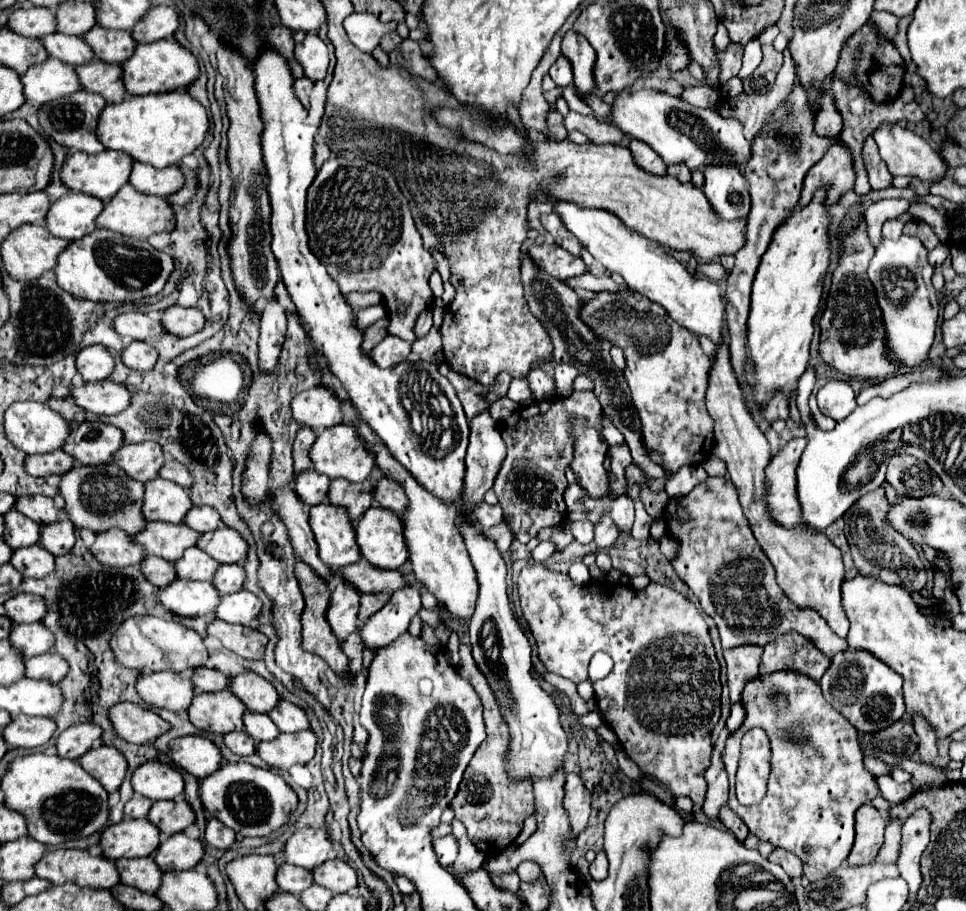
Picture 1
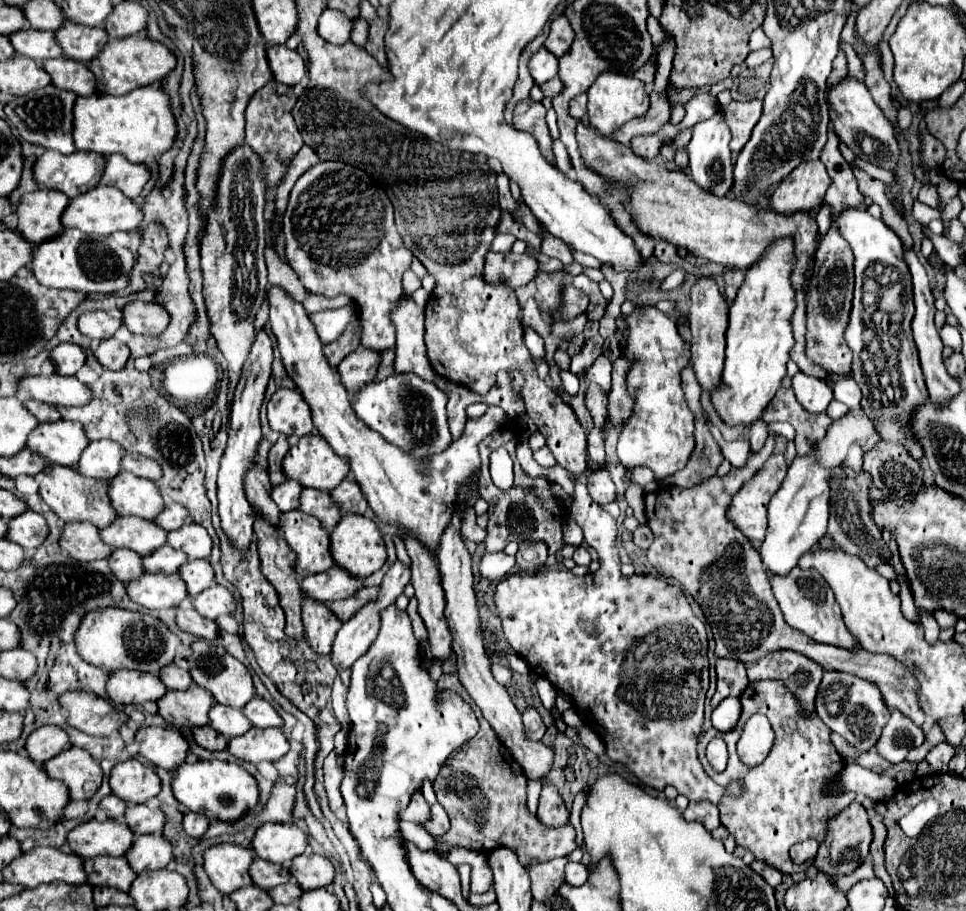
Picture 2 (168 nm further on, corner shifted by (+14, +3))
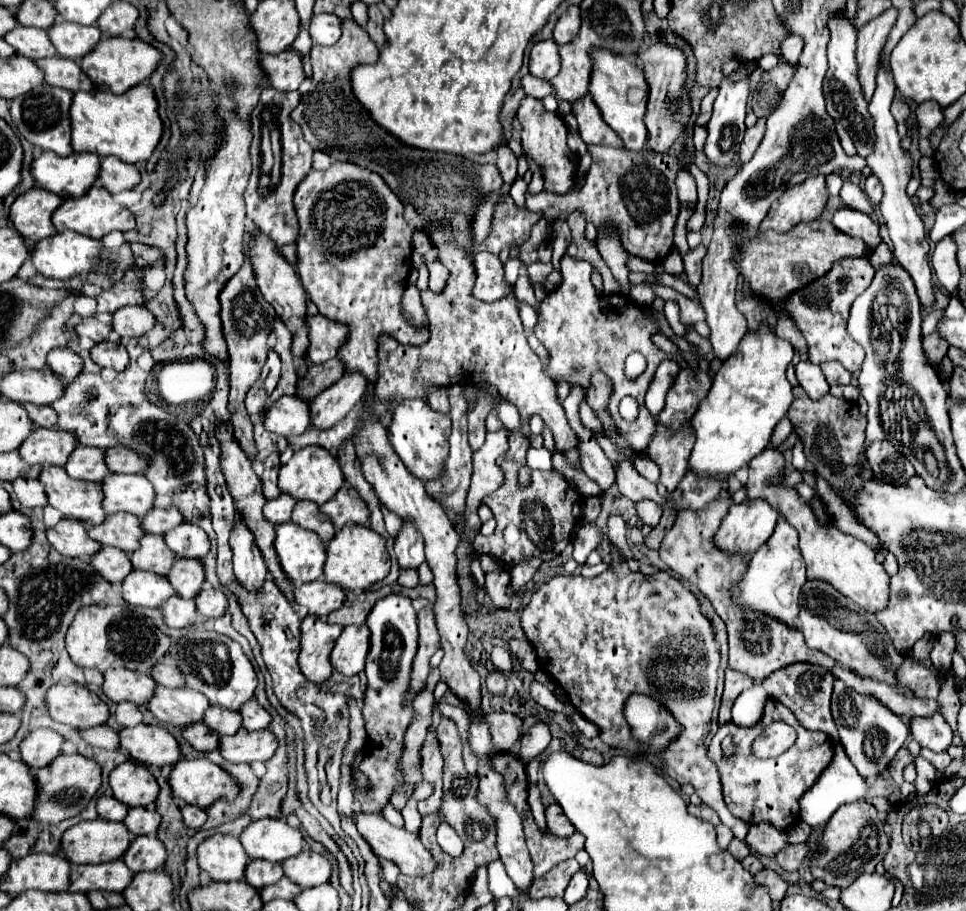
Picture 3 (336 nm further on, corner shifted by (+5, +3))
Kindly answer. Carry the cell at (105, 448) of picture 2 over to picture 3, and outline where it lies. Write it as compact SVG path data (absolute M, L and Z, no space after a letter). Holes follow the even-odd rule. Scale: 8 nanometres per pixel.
M75 447L65 471L73 479L87 479L95 483L101 483L103 475L109 473L107 465L103 463L103 449L97 447Z

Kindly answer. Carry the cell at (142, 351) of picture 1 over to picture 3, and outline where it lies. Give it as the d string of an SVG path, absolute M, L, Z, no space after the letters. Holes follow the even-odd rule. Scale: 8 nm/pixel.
M113 341L97 343L89 353L91 353L93 363L97 363L99 367L113 367L115 371L123 371L129 363L127 351Z

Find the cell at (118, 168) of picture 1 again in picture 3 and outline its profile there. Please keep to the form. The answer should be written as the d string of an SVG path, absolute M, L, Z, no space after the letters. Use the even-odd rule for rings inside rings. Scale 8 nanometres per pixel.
M43 151L31 163L31 177L35 187L57 193L59 197L77 199L87 193L97 181L99 157L87 153L71 153L69 157L59 157L55 153Z

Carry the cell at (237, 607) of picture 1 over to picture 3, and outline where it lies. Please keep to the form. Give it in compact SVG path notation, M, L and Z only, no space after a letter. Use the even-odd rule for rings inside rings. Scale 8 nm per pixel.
M205 585L197 595L195 595L195 607L197 613L205 619L215 619L221 617L227 611L227 597L223 595L223 591L213 589L211 585Z

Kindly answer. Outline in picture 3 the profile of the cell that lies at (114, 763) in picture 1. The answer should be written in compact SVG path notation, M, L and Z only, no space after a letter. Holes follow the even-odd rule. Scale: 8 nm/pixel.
M79 753L59 755L47 767L33 771L33 777L37 783L37 797L31 819L37 823L61 823L63 819L79 815L87 807L101 785L101 767Z

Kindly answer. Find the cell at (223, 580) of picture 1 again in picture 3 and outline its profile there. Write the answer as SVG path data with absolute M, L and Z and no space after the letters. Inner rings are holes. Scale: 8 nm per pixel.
M177 559L167 573L167 579L177 595L191 599L191 595L195 595L195 591L205 583L203 563L199 559Z

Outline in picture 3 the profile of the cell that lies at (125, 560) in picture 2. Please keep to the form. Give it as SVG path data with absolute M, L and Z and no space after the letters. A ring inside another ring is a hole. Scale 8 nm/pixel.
M101 547L91 557L89 563L109 583L121 583L129 575L129 571L133 569L131 561L129 561L129 555L115 549L115 547Z

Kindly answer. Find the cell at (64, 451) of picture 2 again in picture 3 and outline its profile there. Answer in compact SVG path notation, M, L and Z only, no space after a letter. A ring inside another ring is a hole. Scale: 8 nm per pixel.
M35 427L31 435L21 443L19 455L29 465L55 465L63 467L75 447L75 435L59 429Z

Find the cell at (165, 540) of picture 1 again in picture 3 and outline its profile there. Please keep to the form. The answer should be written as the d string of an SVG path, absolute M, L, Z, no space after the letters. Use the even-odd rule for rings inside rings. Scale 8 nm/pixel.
M113 513L107 515L107 519L101 525L91 527L89 537L101 545L111 545L127 555L139 547L139 539L143 535L143 529L139 527L139 519L131 513Z

